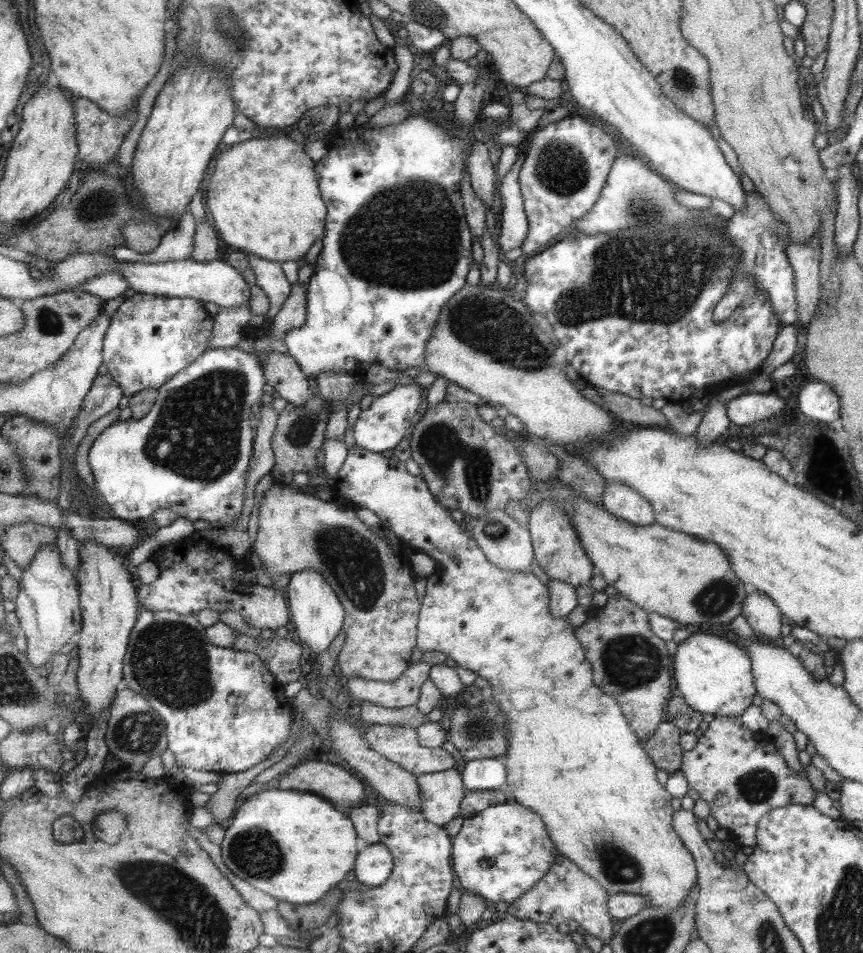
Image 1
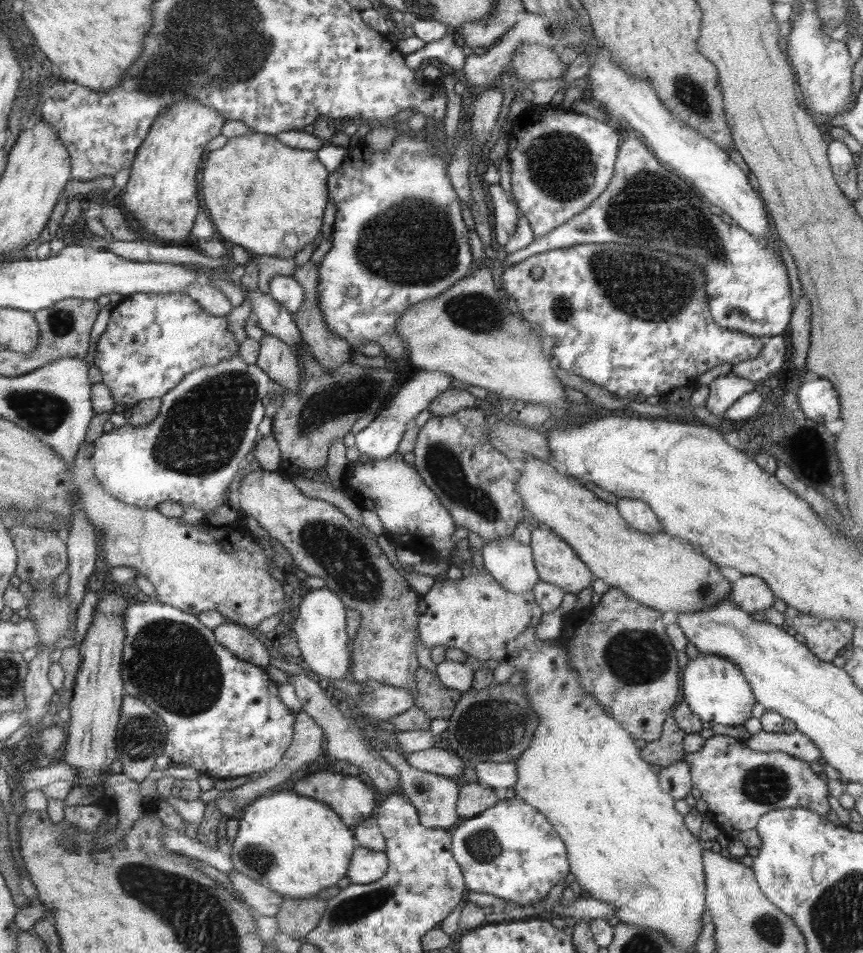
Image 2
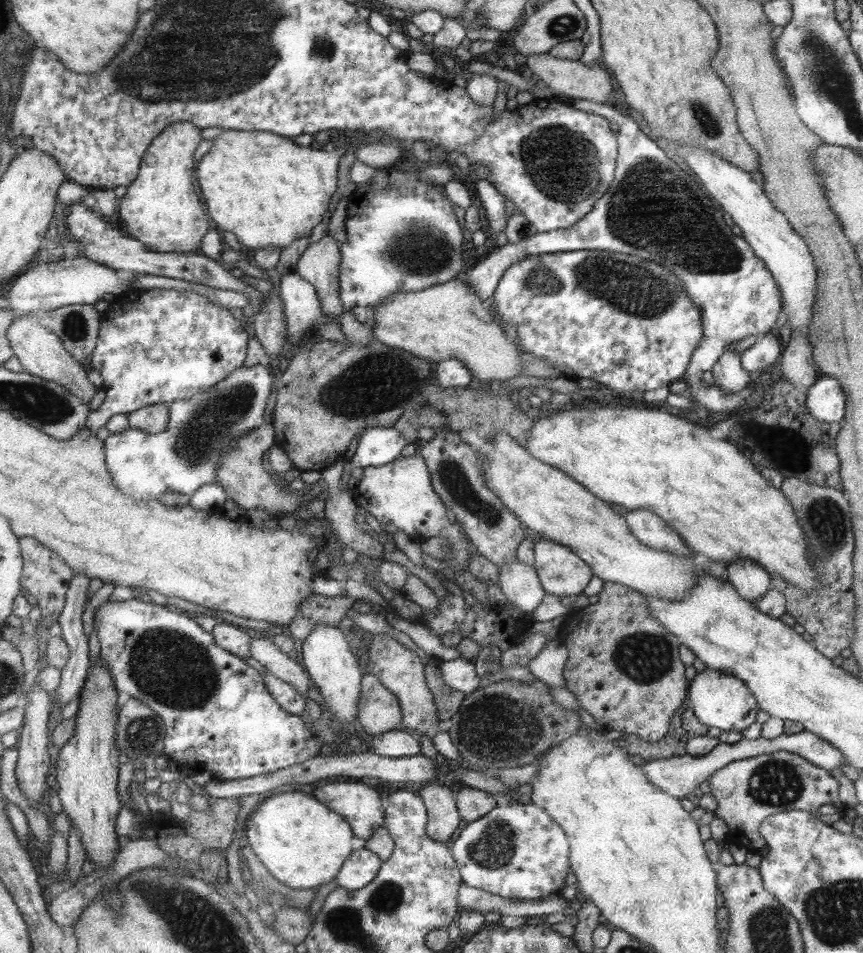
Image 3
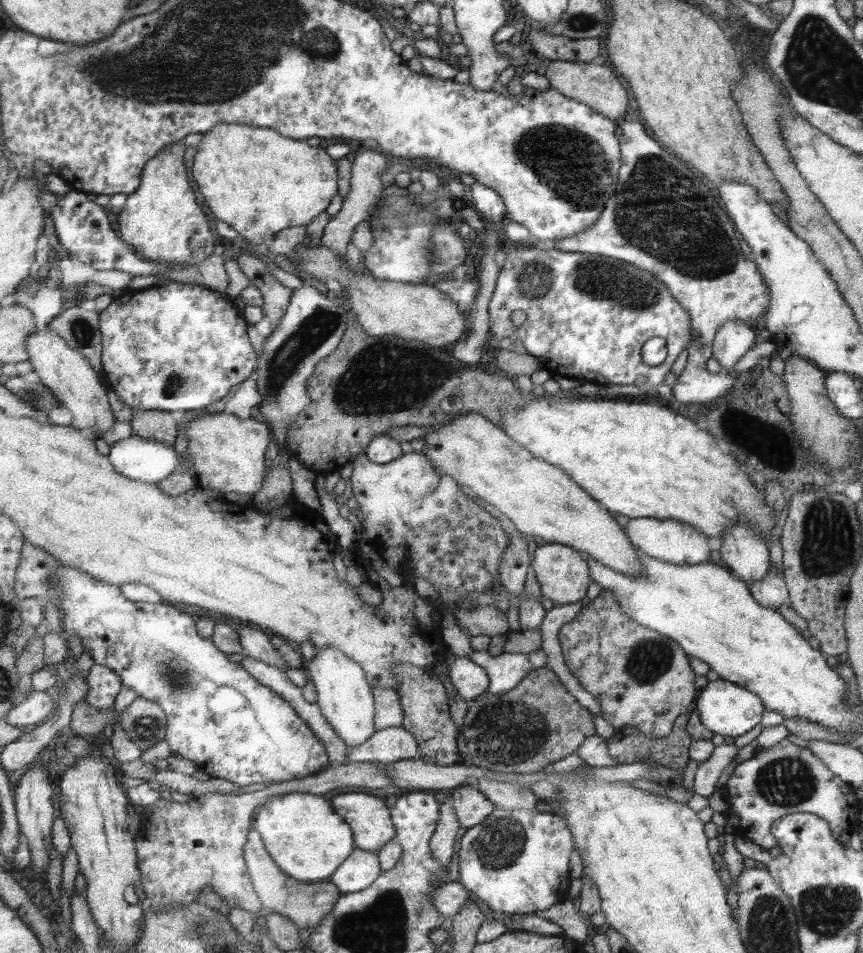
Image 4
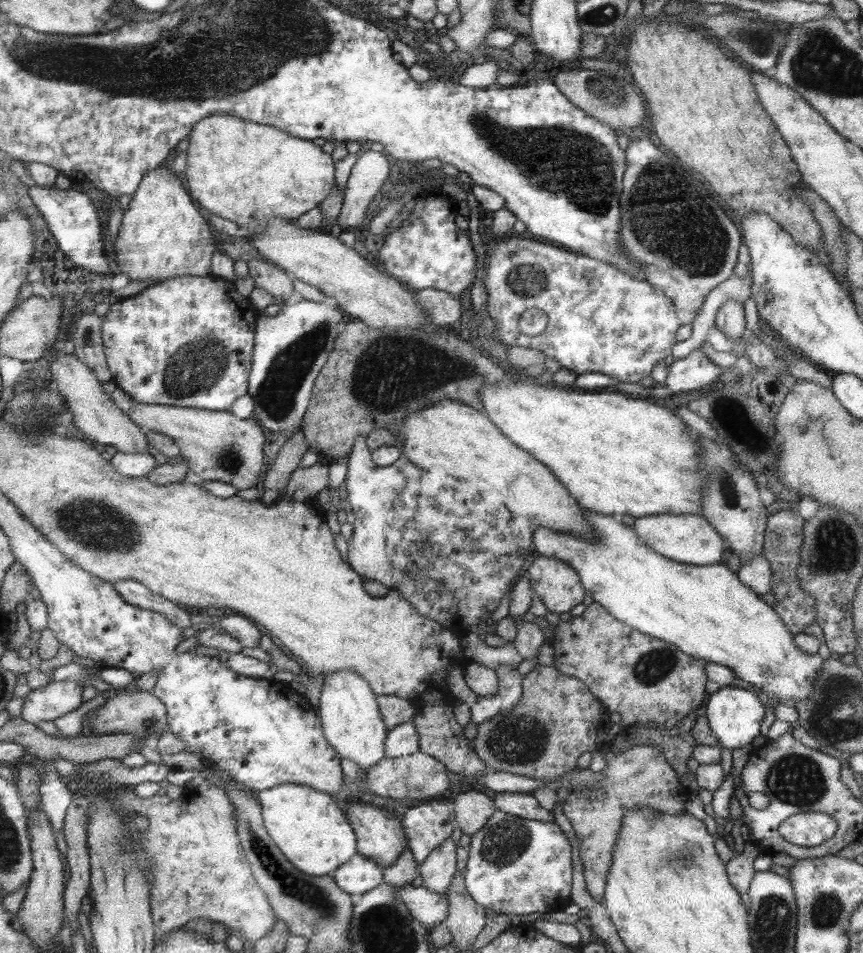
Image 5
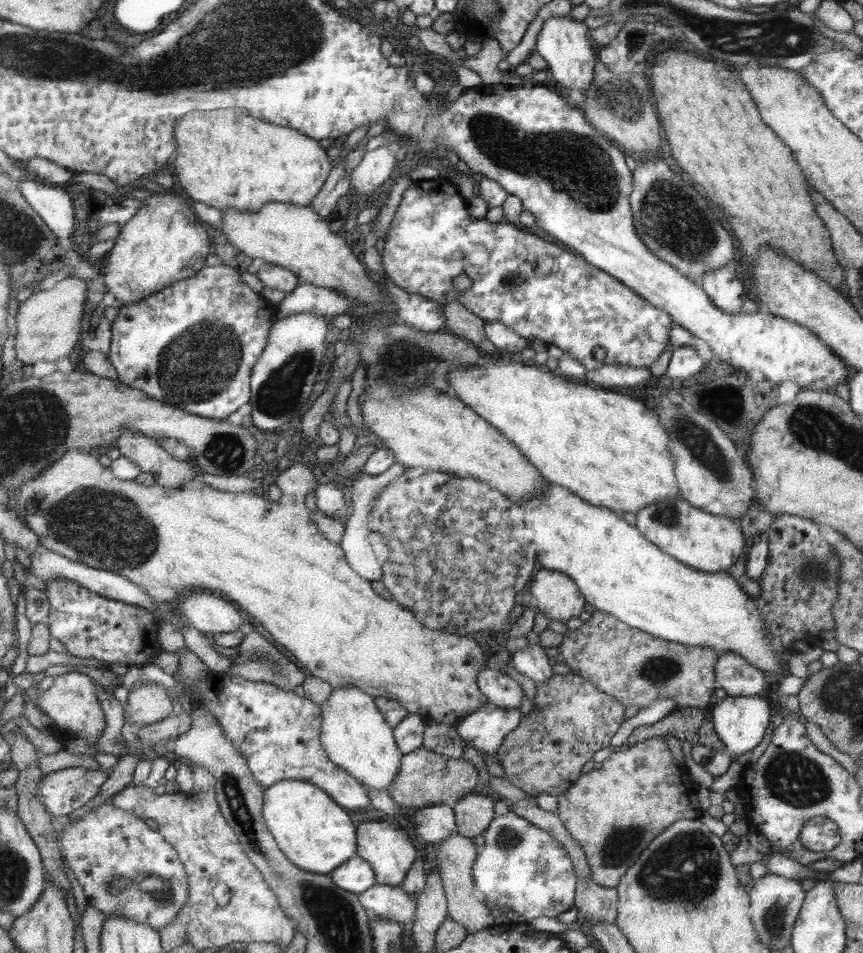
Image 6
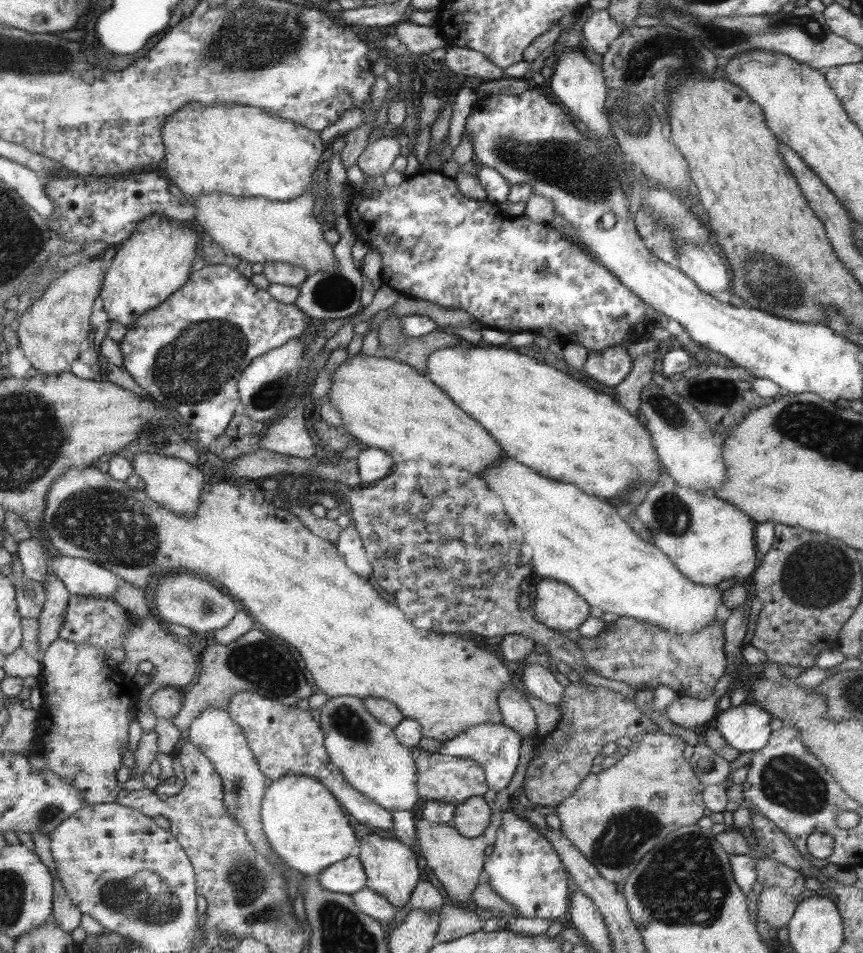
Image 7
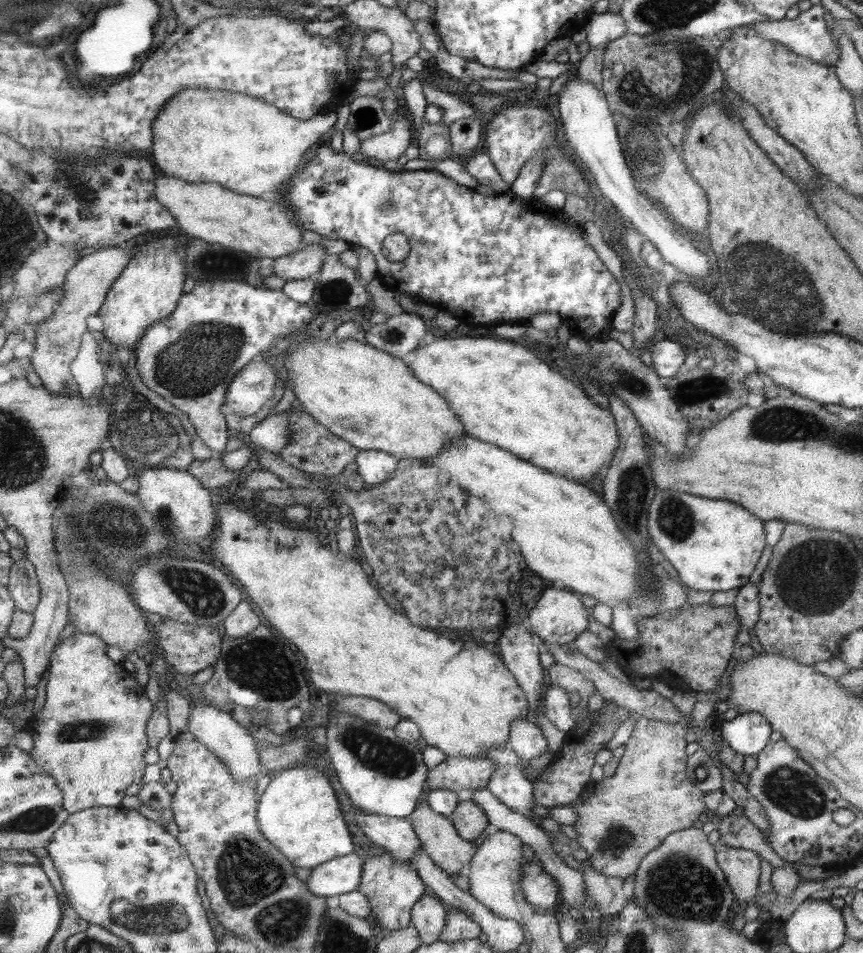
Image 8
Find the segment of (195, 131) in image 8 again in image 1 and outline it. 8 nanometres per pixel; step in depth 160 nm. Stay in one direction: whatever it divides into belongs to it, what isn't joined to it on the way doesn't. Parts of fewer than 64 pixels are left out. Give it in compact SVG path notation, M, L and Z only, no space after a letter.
M268 137L265 140L247 139L217 156L213 173L205 183L207 210L213 216L213 228L219 238L245 254L280 264L287 260L297 261L325 232L326 203L318 189L313 162L305 156L301 144L287 137Z

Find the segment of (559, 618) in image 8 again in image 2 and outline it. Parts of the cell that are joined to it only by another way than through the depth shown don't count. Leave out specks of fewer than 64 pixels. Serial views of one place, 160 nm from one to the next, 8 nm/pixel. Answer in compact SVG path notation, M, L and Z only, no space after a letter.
M537 525L530 536L529 545L539 579L571 594L577 594L589 586L592 572L568 543L547 526Z

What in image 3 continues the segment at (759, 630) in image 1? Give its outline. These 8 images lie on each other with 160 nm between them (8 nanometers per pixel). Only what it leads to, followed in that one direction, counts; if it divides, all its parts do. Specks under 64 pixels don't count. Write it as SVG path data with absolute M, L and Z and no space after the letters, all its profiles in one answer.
M745 559L729 563L726 568L727 581L743 599L749 600L751 605L754 606L769 590L769 574L763 567L759 567L759 563Z

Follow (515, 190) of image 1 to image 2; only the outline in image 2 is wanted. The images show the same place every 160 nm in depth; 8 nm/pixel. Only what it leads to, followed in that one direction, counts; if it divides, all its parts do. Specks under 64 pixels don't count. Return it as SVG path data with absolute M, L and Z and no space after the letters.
M499 183L489 185L488 192L493 203L493 235L497 246L504 246L515 232L518 206Z

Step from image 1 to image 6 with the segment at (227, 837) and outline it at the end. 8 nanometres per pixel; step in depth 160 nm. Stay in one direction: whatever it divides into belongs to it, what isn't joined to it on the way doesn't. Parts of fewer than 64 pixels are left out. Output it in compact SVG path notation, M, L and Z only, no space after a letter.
M279 781L267 787L263 805L267 830L302 871L327 875L355 854L355 828L333 801L321 787L305 781Z

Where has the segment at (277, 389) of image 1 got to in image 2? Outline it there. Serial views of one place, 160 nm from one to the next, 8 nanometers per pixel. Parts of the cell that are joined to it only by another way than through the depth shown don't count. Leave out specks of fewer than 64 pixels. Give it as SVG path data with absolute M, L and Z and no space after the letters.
M264 333L260 341L255 366L260 367L270 379L284 390L295 394L301 379L301 367L298 357L293 354L287 343Z

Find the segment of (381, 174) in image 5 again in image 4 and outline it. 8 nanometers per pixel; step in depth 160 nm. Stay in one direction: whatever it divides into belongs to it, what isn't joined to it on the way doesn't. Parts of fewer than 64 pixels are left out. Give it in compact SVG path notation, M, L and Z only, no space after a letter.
M362 148L354 156L350 156L350 189L342 200L342 205L335 216L325 223L320 238L316 245L325 246L338 254L339 258L345 258L345 246L349 244L356 224L368 220L369 212L373 210L373 204L377 204L377 198L381 196L381 182L379 172L385 168L385 158L381 152Z

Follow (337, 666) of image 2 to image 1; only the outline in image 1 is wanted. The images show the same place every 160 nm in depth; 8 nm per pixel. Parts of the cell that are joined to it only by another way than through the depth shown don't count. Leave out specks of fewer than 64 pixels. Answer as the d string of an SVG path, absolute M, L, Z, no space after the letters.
M301 570L290 576L287 585L287 603L289 604L291 628L295 630L298 641L311 648L313 654L325 650L342 629L345 618L341 600L323 575L316 573L315 570Z

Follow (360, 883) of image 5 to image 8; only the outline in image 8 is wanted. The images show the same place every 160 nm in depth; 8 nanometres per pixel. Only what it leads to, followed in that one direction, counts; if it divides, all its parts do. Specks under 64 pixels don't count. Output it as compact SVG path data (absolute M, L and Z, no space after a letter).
M346 854L314 866L307 886L315 896L331 896L333 900L340 894L357 890L360 883L361 860L356 854Z

